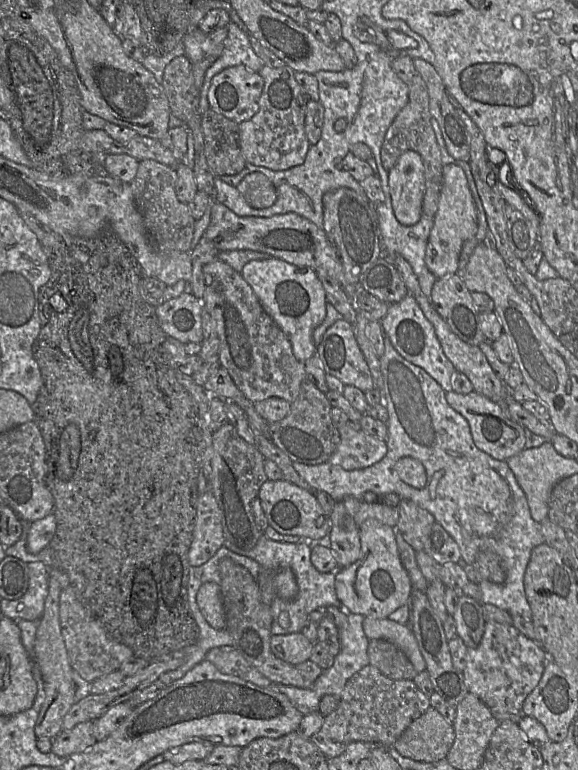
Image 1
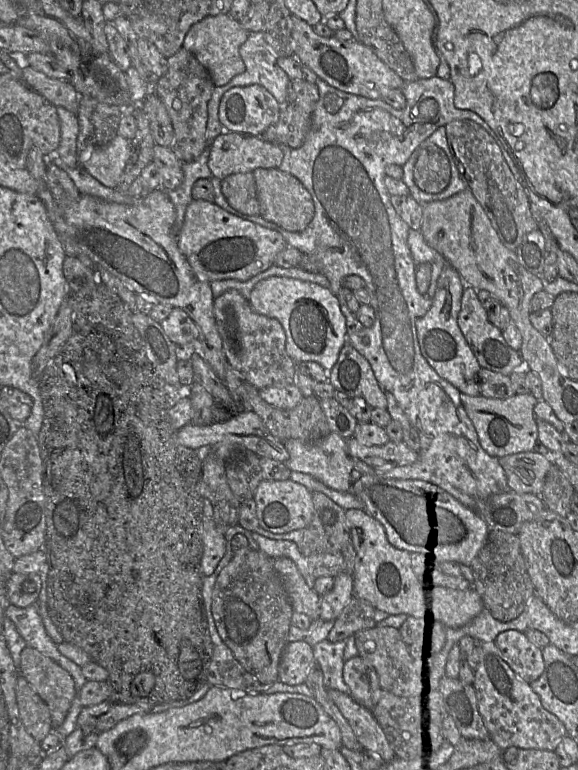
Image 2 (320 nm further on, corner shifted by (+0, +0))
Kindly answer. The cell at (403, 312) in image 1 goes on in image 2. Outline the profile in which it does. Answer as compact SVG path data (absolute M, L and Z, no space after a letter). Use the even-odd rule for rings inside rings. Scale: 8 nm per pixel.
M446 263L438 278L430 309L416 321L417 338L422 355L441 378L451 383L461 393L479 396L478 373L482 367L457 323L463 288L464 282L460 274L450 263Z

